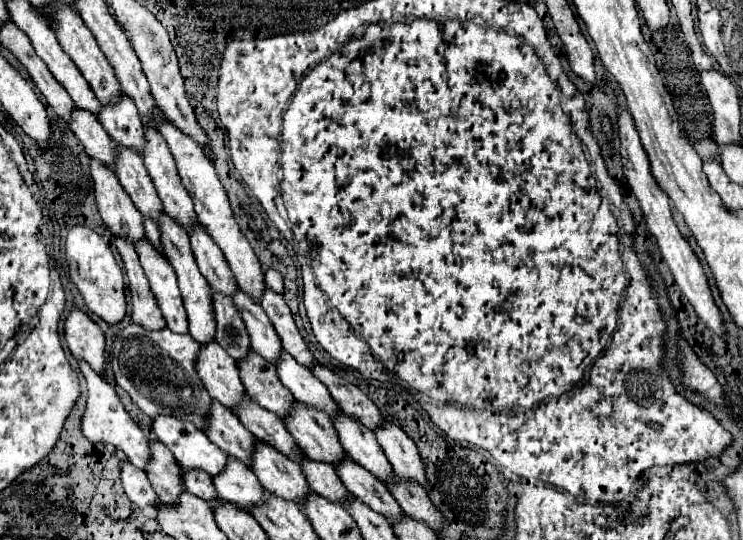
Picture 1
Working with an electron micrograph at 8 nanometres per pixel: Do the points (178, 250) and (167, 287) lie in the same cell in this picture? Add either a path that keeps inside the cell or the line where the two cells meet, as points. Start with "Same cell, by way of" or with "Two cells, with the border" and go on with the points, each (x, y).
Two cells, with the border (165, 256), (177, 274), (177, 283), (183, 298), (183, 305), (186, 309), (186, 318), (189, 322), (188, 334)

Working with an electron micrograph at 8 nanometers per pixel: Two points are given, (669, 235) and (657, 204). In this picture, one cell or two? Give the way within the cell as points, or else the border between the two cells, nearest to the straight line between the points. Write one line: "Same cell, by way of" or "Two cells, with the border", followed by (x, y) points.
Same cell, by way of (661, 220)

